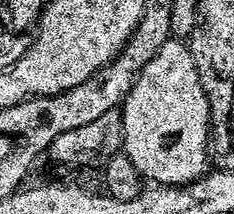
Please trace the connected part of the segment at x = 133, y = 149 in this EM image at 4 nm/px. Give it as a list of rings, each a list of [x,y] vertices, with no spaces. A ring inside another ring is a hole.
[[[170,39],[142,70],[133,77],[131,90],[121,104],[123,118],[122,152],[137,167],[139,176],[156,185],[185,185],[197,180],[209,169],[211,112],[205,91],[199,82],[190,48],[182,40]]]

